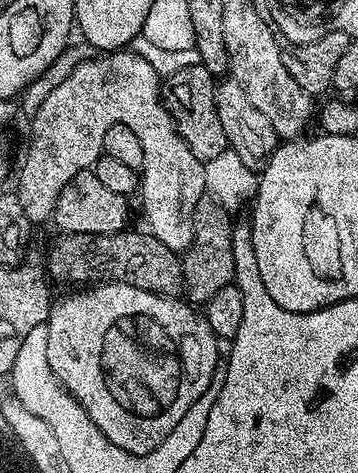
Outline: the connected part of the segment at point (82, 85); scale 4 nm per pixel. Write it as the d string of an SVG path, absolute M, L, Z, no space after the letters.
M104 51L99 55L92 55L89 61L84 61L81 65L76 65L44 98L40 101L40 106L36 109L36 114L32 117L32 142L28 145L28 154L24 157L24 166L20 169L20 189L18 188L18 196L22 203L22 211L26 211L26 219L30 219L33 223L46 223L52 221L52 212L56 209L58 203L58 195L62 191L62 187L66 187L66 183L70 183L70 179L74 179L74 175L78 175L78 171L83 169L92 169L96 160L104 151L104 140L106 139L106 131L110 131L110 127L115 125L125 125L130 127L130 131L134 131L134 135L138 135L138 139L142 143L142 151L144 152L144 168L142 170L142 194L144 193L144 209L148 212L147 228L158 239L162 239L162 243L166 243L166 247L170 247L175 253L183 254L185 249L192 246L192 240L196 234L196 208L198 203L206 196L204 186L204 169L205 162L198 160L194 155L194 151L190 151L190 147L182 139L182 135L176 129L176 123L172 119L172 114L168 111L168 106L164 104L162 96L162 77L156 74L156 69L143 57L140 53L128 53L132 51Z

